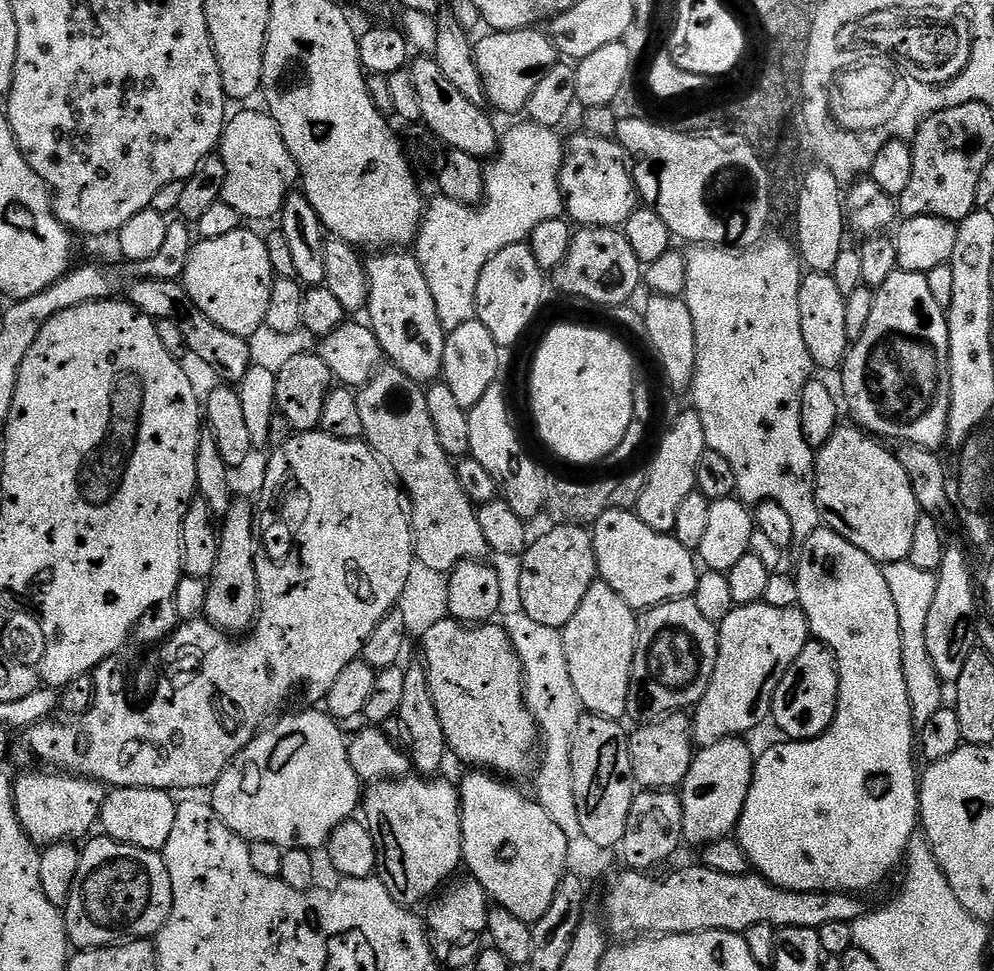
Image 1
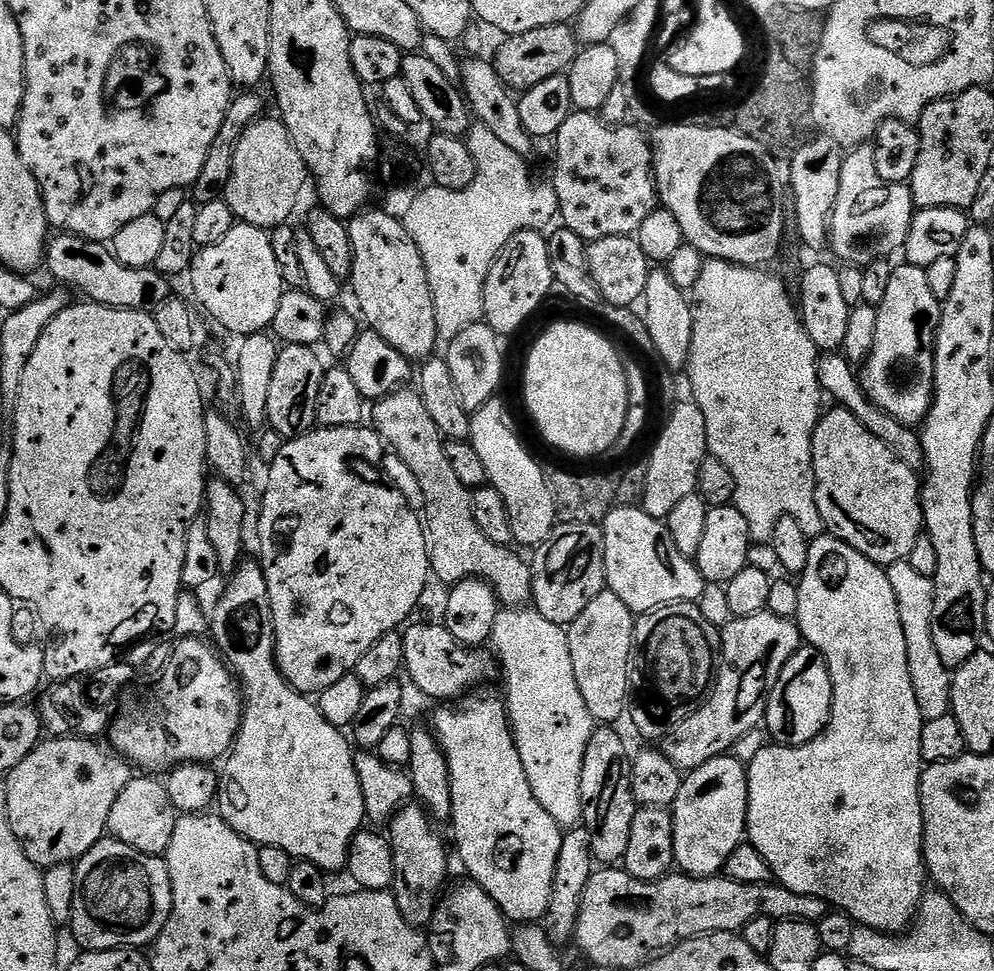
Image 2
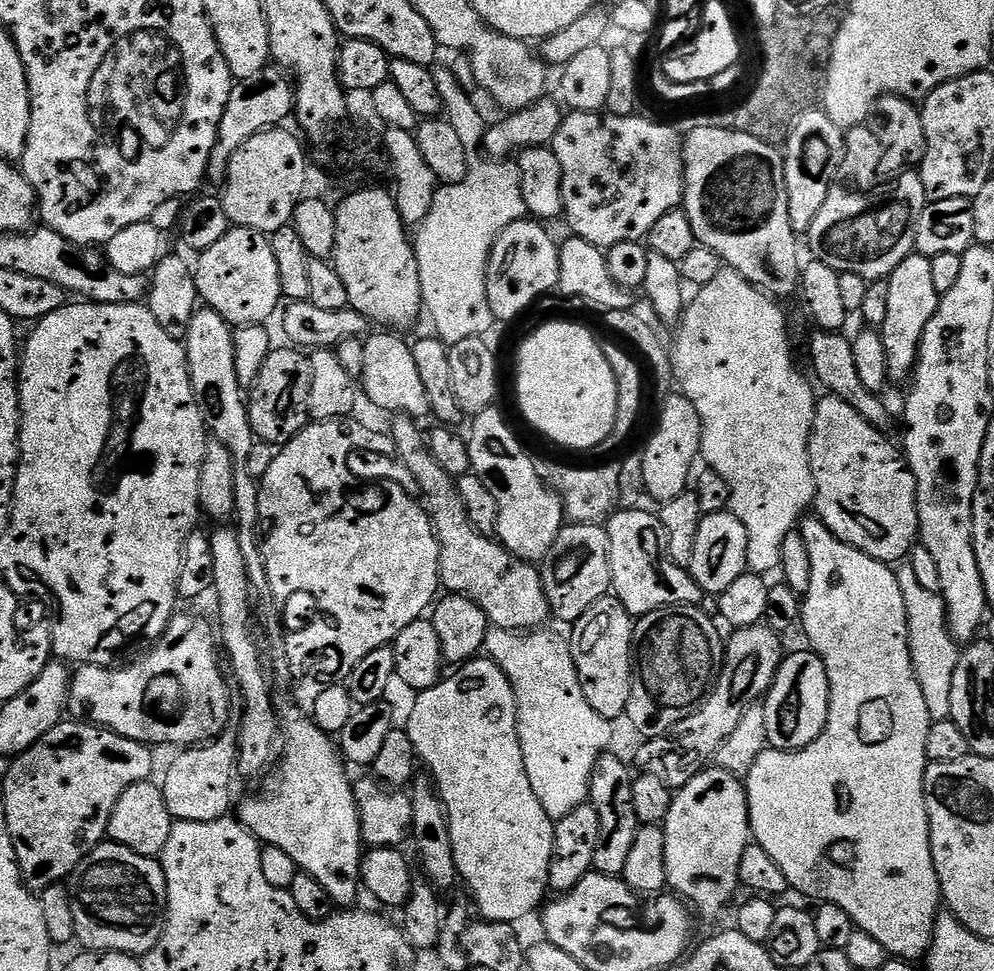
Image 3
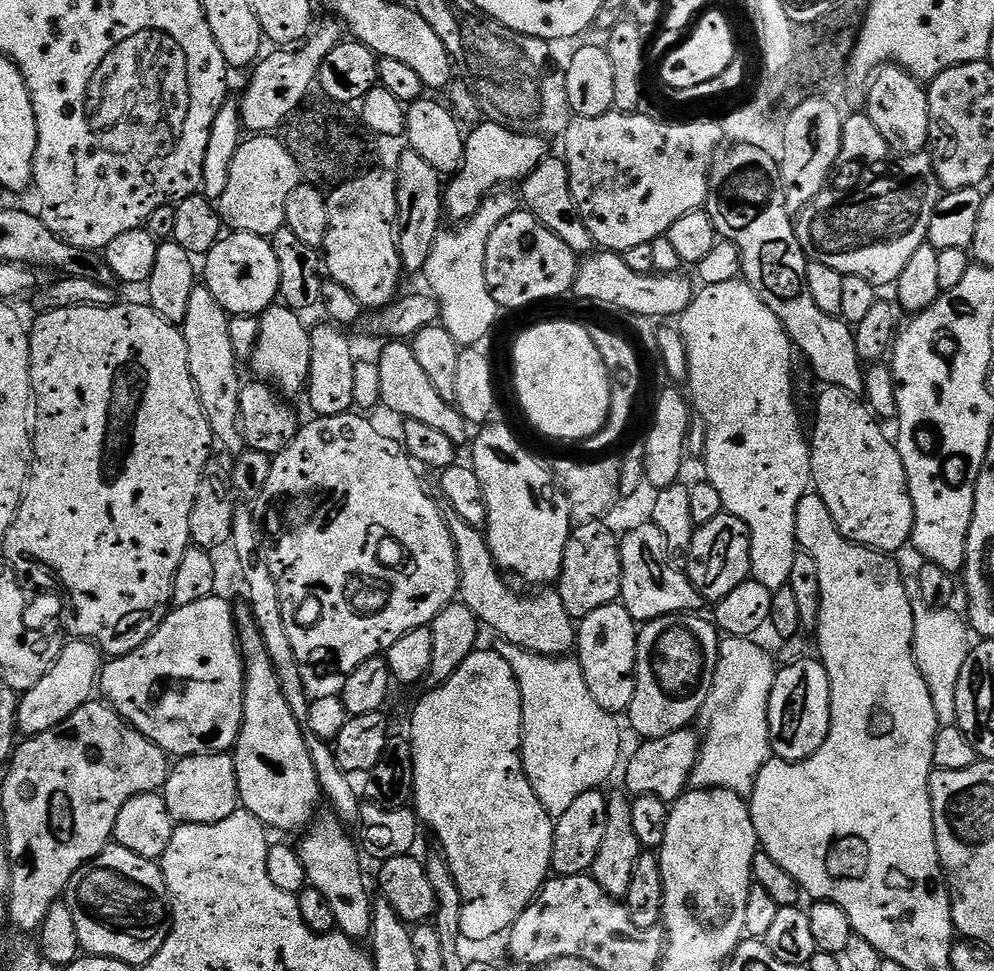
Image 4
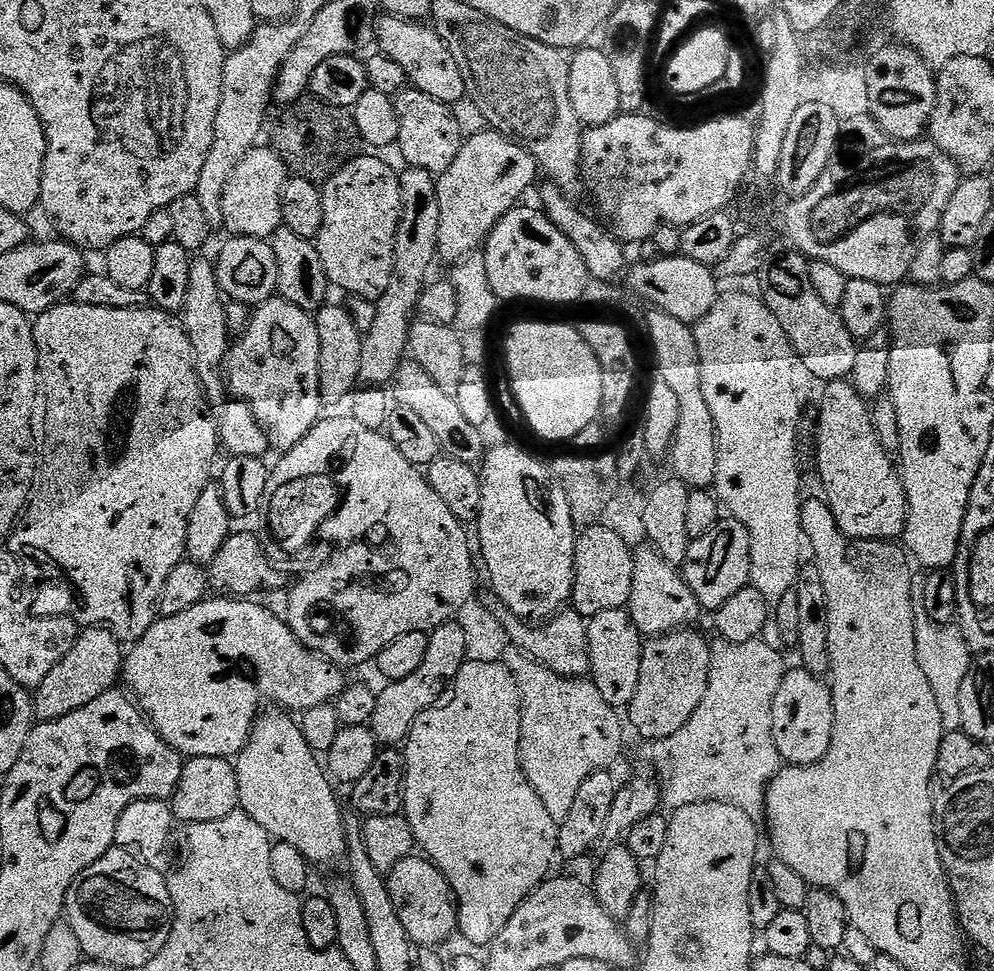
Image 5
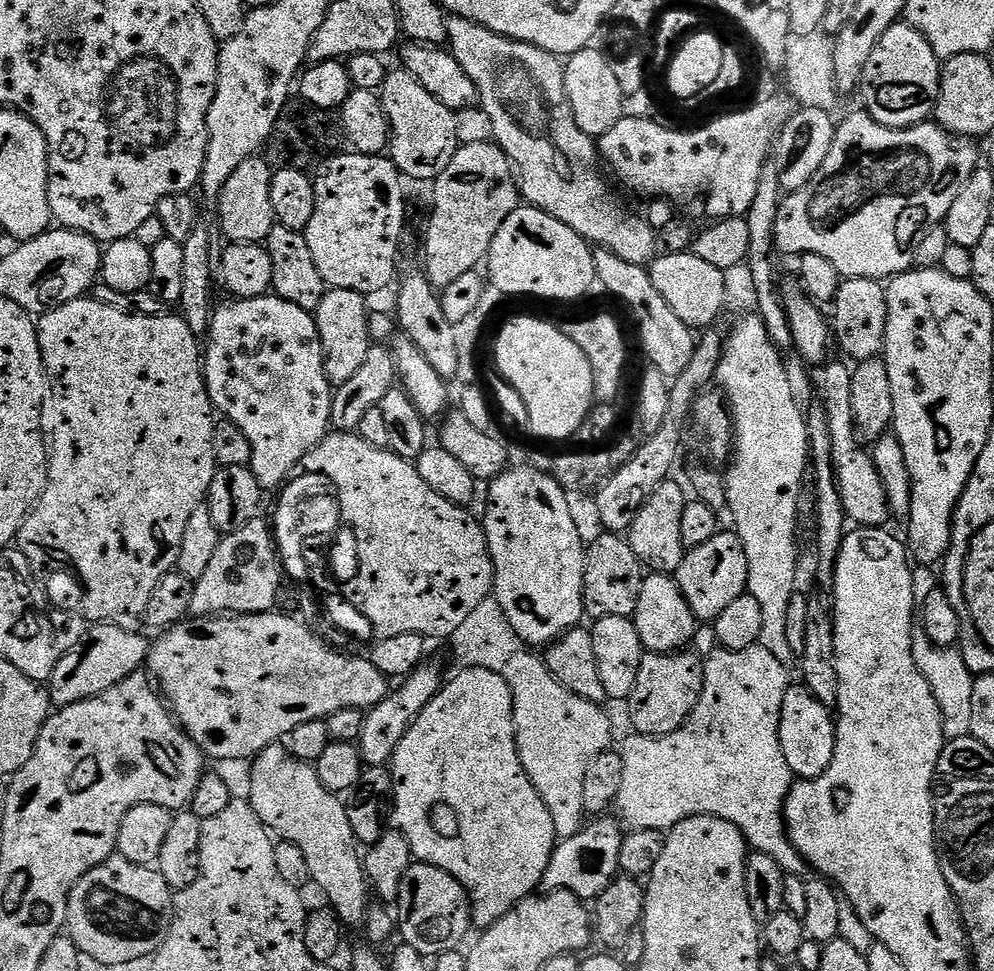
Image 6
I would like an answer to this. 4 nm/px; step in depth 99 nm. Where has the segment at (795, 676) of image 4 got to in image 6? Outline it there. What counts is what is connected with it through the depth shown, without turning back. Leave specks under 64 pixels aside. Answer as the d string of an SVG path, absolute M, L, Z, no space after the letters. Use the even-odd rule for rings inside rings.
M803 686L789 687L784 693L782 710L780 711L780 741L782 742L782 754L786 754L786 766L790 766L793 777L801 780L813 780L818 778L830 766L834 758L834 746L836 745L836 721L833 709L826 707L814 694L810 694Z

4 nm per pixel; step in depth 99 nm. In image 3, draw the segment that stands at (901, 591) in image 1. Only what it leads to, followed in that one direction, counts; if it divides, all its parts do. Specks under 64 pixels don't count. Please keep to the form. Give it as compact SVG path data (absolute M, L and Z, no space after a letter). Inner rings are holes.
M911 566L900 567L895 569L895 574L902 590L902 598L906 602L908 645L914 674L918 678L918 686L922 686L922 698L926 701L926 710L930 710L930 718L933 722L946 720L952 715L950 686L954 686L954 670L958 670L962 648L952 636L944 597L934 590L925 590Z

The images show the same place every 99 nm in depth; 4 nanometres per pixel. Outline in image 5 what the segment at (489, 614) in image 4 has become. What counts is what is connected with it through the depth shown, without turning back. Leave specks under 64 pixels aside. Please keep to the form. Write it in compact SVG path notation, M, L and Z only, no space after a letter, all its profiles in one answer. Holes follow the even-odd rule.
M561 610L543 626L533 626L511 614L505 615L503 622L511 647L519 648L530 659L549 668L554 674L568 679L578 679L587 677L591 673L588 620L579 616L576 611Z

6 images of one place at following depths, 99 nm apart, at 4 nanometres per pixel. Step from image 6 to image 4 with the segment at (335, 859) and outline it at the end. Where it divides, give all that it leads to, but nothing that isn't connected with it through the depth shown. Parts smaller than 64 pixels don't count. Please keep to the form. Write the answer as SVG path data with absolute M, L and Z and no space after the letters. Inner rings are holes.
M247 602L235 605L234 623L240 642L240 658L244 662L242 726L234 749L239 803L254 814L265 829L299 833L313 823L317 815L316 803L322 800L318 775L306 748L306 732L300 728L286 702L282 682Z

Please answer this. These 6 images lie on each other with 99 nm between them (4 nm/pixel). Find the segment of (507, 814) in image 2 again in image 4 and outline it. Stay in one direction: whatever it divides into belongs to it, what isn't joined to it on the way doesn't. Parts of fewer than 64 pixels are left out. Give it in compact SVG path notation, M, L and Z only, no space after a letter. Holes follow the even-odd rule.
M477 650L471 652L454 670L454 674L447 682L431 689L416 704L412 712L412 757L414 758L414 786L412 787L411 803L418 817L419 823L424 824L436 835L440 843L439 851L448 862L448 868L454 874L454 882L458 886L458 894L462 894L462 922L460 934L465 941L468 940L492 940L495 936L503 937L511 929L512 923L530 907L532 901L540 895L540 889L544 887L552 872L552 847L554 846L554 819L545 810L535 794L534 788L527 780L524 773L523 758L521 756L521 744L523 742L523 698L519 692L519 684L516 681L514 670L510 662L502 658L494 650Z

